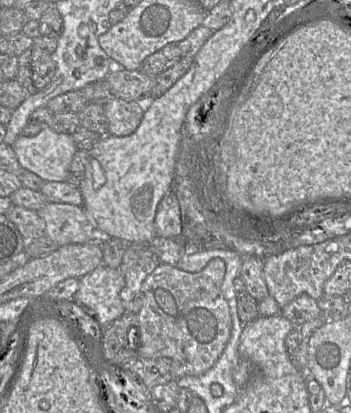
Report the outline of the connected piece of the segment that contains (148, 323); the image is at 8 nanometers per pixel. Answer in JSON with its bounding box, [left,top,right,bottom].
[137,258,232,380]

